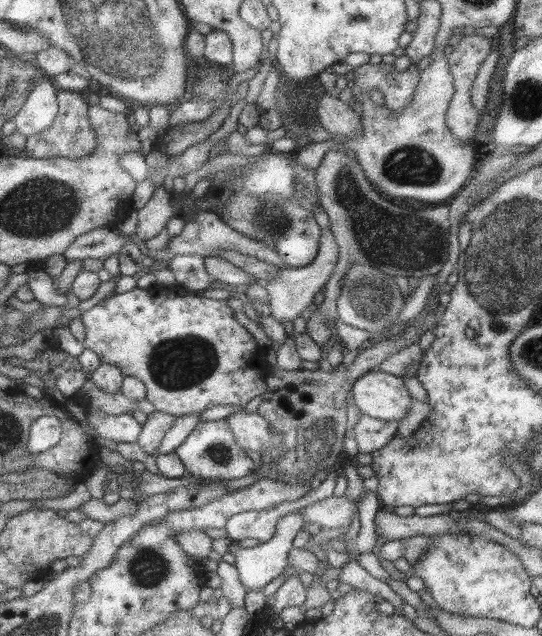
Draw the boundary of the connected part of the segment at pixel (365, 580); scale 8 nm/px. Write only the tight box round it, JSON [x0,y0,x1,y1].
[337,559,403,608]

